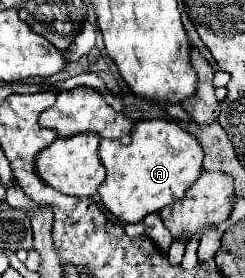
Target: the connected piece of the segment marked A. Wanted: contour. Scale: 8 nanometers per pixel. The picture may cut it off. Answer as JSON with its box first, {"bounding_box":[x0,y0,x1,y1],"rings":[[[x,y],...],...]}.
{"bounding_box":[99,120,203,224],"rings":[[[141,120],[131,128],[129,146],[119,144],[117,140],[103,140],[99,144],[99,158],[107,170],[107,176],[99,186],[101,204],[119,222],[137,224],[147,214],[159,212],[163,206],[185,196],[185,190],[195,184],[201,174],[203,148],[175,122]]]}

